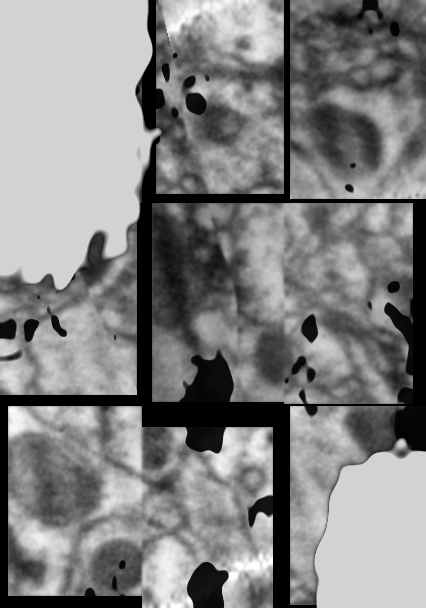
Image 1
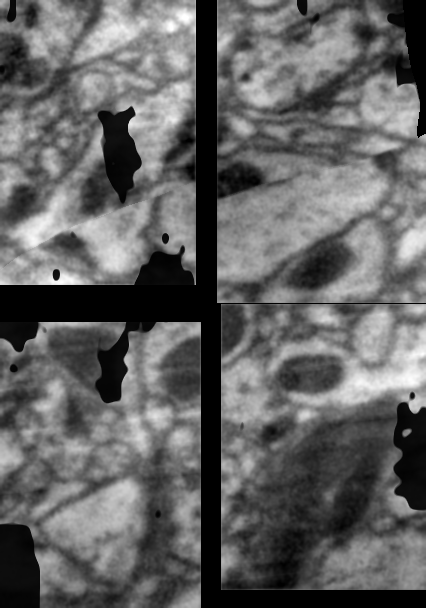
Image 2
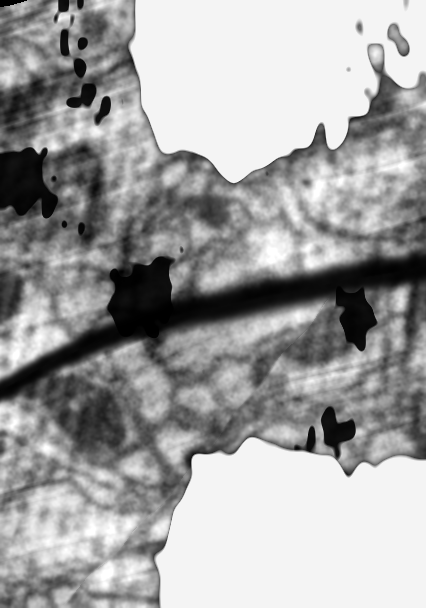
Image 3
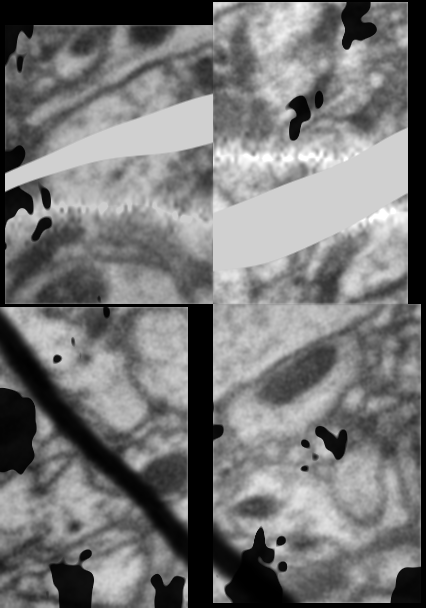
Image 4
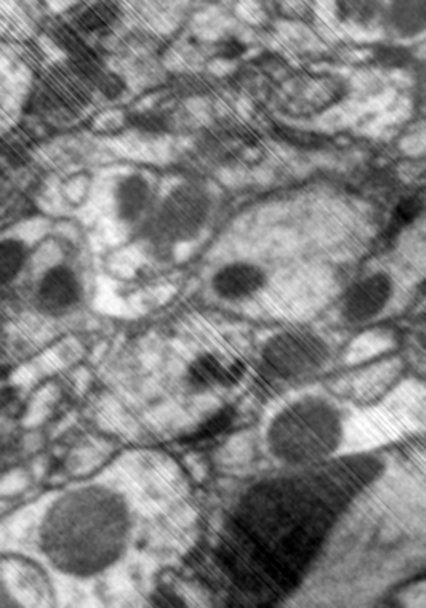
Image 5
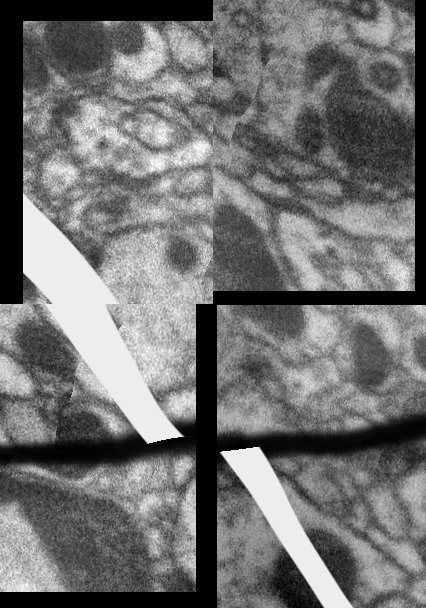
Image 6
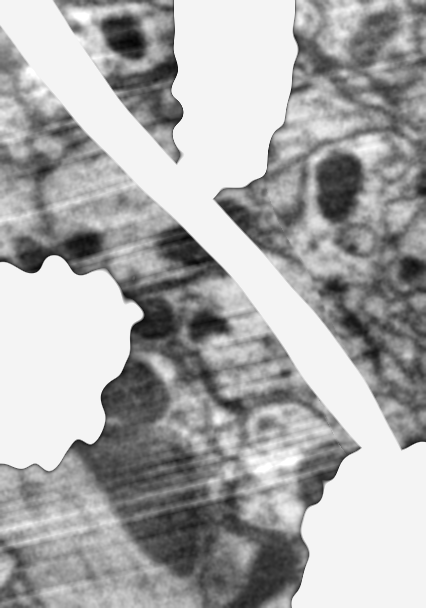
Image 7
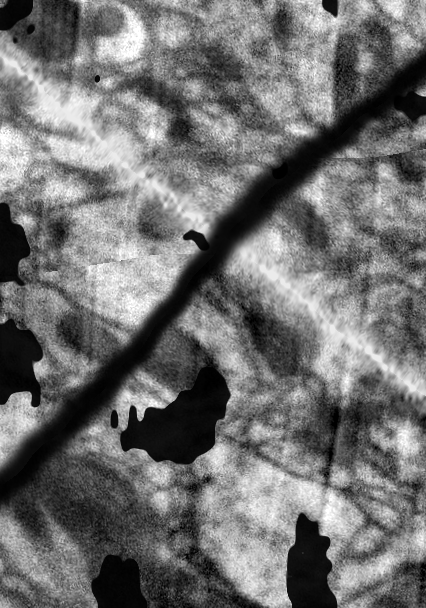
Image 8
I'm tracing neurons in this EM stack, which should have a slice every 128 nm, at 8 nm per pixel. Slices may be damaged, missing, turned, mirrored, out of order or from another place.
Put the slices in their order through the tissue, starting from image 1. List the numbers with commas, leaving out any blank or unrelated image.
1, 7, 5, 6, 8, 2, 4, 3

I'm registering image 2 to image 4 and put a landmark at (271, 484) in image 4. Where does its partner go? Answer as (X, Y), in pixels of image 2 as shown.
(299, 353)

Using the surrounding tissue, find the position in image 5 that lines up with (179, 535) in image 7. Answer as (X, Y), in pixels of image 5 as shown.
(247, 568)

